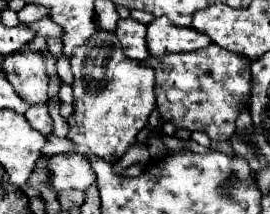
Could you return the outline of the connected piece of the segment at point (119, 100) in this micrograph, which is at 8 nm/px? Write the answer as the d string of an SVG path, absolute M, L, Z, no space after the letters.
M107 30L95 32L95 36L87 40L87 44L75 50L75 56L71 56L71 70L75 76L75 82L73 82L75 112L69 118L69 124L71 124L69 138L79 146L77 152L83 156L97 154L105 160L111 160L111 156L121 158L125 150L131 144L135 144L137 132L143 126L147 126L147 118L155 108L155 70L151 66L145 66L139 60L129 60L123 52L123 46L119 44L119 38Z

